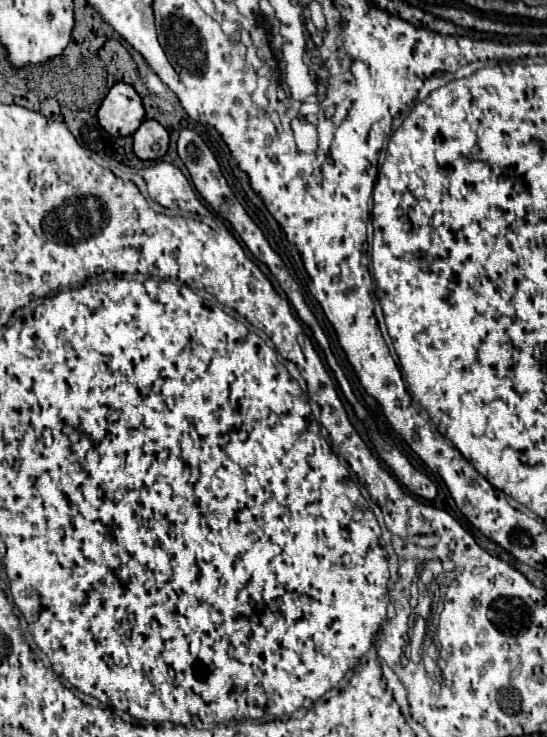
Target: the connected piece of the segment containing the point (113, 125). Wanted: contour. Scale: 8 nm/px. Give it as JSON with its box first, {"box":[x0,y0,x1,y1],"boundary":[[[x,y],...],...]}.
{"box":[97,82,145,136],"boundary":[[[117,82],[101,102],[97,118],[111,136],[129,136],[145,118],[143,100],[131,84]]]}

